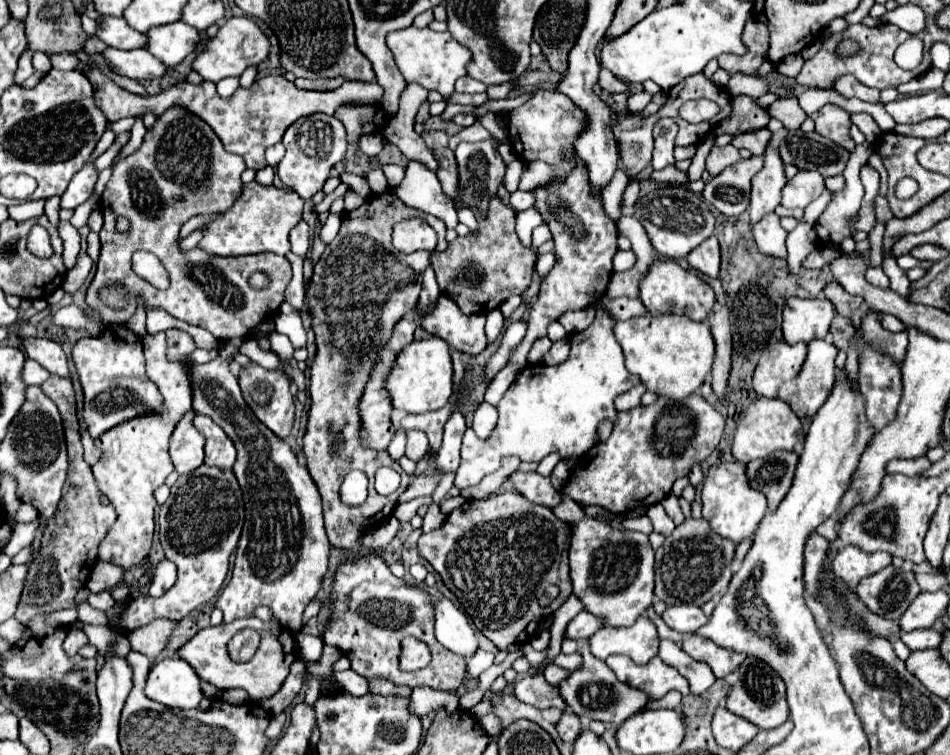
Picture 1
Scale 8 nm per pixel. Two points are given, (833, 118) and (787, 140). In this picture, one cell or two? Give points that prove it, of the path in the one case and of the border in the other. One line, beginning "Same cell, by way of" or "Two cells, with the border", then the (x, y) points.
Two cells, with the border (815, 131), (827, 139), (832, 139), (837, 145), (842, 145), (851, 152)

